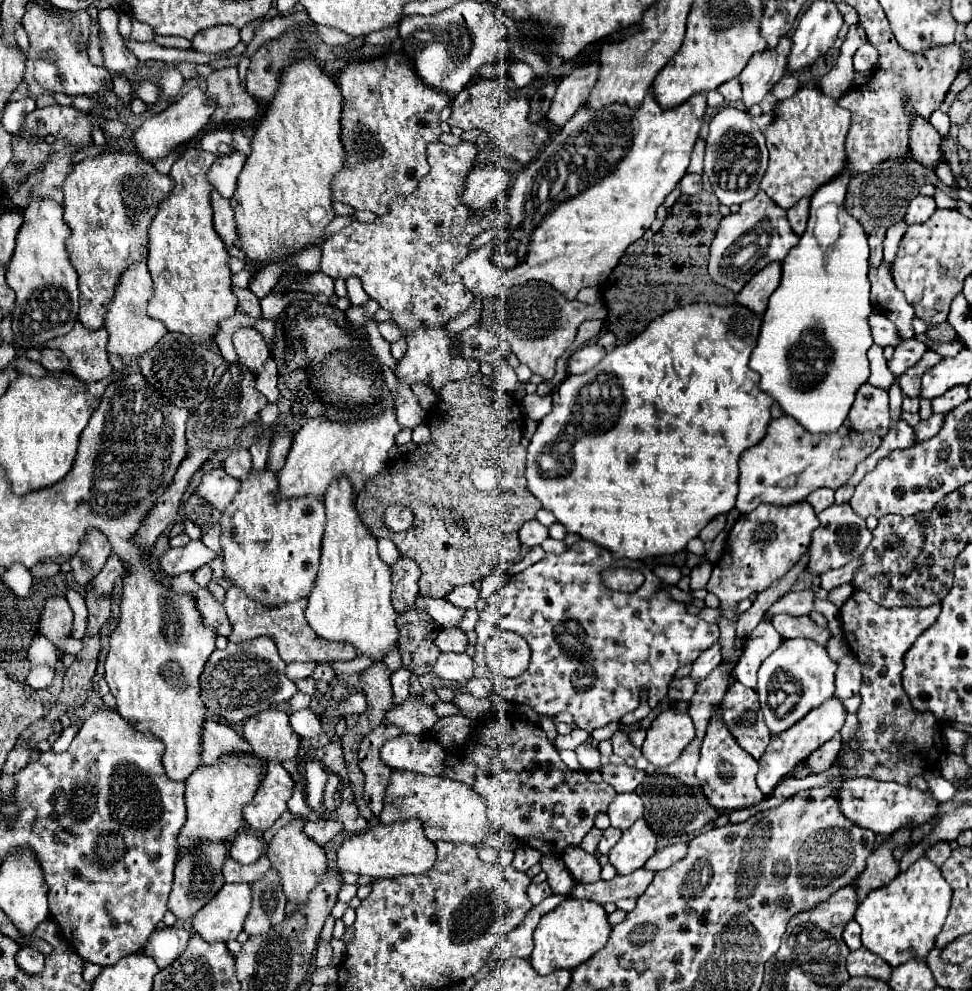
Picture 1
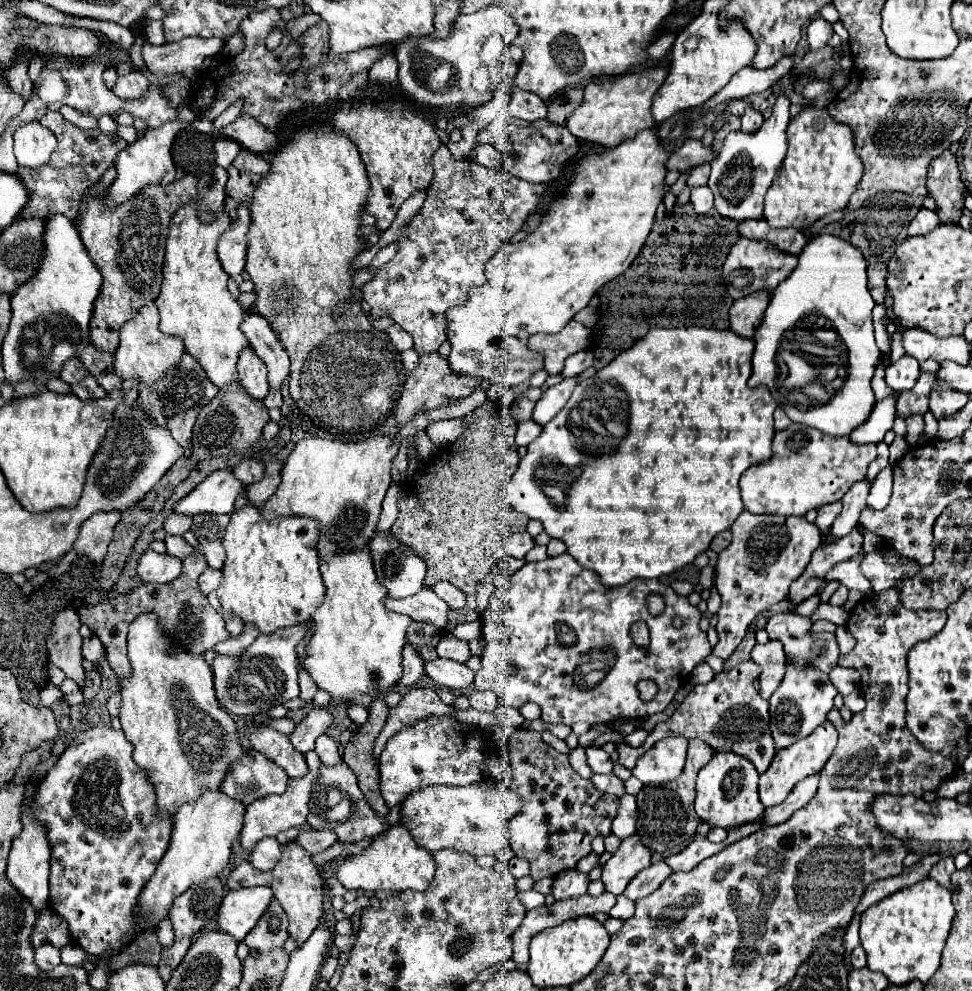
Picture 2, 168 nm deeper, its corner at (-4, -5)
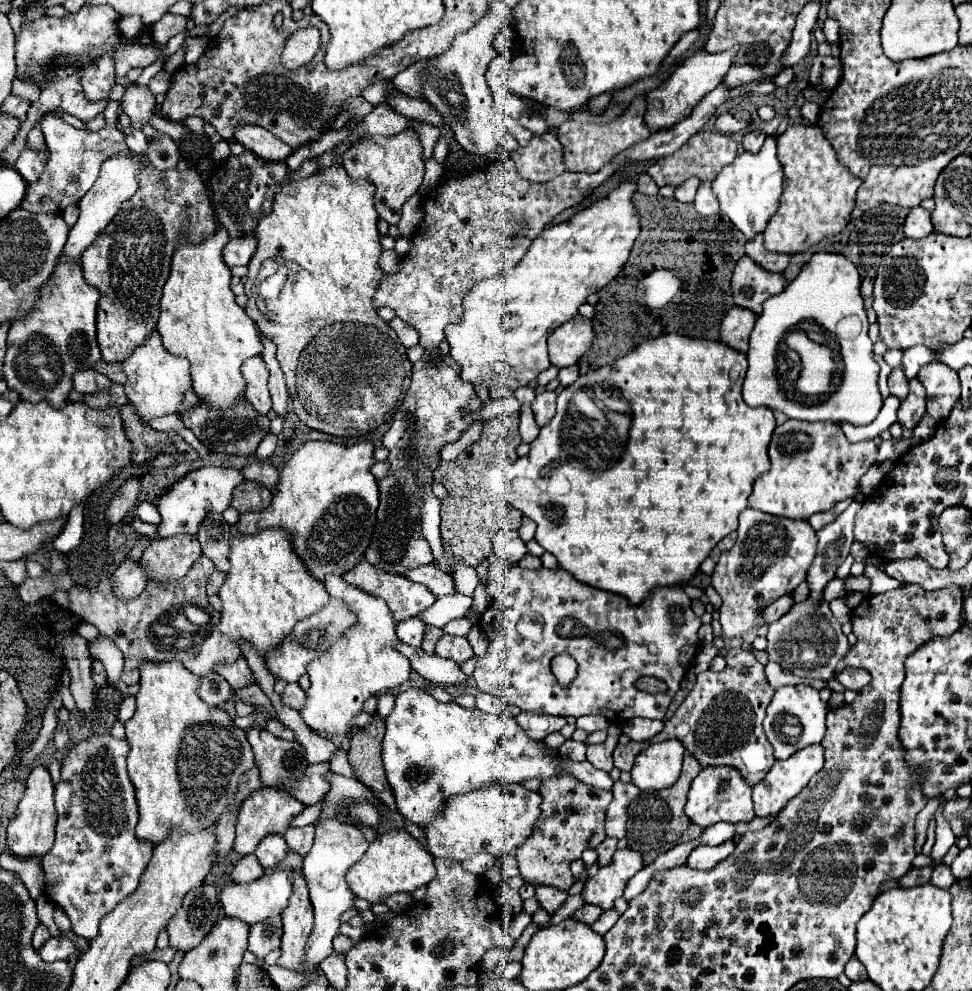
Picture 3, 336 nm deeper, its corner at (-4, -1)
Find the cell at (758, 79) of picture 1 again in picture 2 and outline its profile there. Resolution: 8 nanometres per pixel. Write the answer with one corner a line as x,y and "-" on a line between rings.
748,104
746,106
746,116
742,116
742,128
740,130
742,132
756,132
762,126
762,122
764,122
764,116

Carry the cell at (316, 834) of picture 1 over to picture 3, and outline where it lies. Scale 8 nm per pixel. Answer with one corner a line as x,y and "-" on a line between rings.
314,824
304,826
304,828
288,828
284,832
284,838
292,852
306,856
314,844

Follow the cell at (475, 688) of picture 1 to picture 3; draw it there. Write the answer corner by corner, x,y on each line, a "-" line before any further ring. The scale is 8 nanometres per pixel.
480,692
480,694
476,694
476,708
482,712
488,712
488,714
500,714
506,708
506,704
492,694

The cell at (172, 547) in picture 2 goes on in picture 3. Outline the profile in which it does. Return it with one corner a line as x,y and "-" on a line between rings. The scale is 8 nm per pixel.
182,534
154,540
142,554
142,562
148,566
152,578
176,580
186,576
200,556
202,552
198,538

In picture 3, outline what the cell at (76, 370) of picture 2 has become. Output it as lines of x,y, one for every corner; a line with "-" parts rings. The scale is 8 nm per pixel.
88,368
88,370
74,372
72,384
74,384
74,390
78,390
80,394
94,394
102,390
104,386
110,386
112,382
106,376
98,374
94,368

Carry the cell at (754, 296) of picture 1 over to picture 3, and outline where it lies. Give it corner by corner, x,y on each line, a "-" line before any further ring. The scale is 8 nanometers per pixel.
732,306
732,308
728,310
728,314
724,316
724,320
722,320
720,340
722,340
724,344
730,344
730,346
736,348
736,350
746,352
746,350
748,350
750,334
752,334
754,324
756,324
756,318
758,318
758,316
754,316
754,312
750,312
748,308

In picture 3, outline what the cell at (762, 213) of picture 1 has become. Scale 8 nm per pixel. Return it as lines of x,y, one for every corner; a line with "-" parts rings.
742,256
736,262
732,276
734,302
756,314
762,312
762,304
786,288
786,278
782,272
770,272
756,264
750,256

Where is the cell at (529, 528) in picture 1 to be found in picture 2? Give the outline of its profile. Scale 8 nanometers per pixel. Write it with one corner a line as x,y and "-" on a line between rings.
516,532
506,540
506,552
514,558
524,558
530,548
534,548
534,538
528,532

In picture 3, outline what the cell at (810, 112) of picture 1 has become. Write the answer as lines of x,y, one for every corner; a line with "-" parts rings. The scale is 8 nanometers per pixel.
790,124
778,136
778,160
784,166
784,190
778,210
770,216
764,230
764,246
774,252
796,254
822,238
842,232
850,220
854,196
862,180
846,172
824,132
814,124

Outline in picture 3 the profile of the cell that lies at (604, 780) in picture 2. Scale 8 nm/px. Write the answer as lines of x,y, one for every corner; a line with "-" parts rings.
408,688
396,696
396,706
386,718
382,760
398,812
418,826
428,824
450,796
482,784
514,784
526,778
554,776
560,770
598,790
610,790
614,784
608,772
594,768
590,762
570,762
562,756
556,762
526,736
514,718
506,720
478,708
468,710
454,702
442,704
420,688

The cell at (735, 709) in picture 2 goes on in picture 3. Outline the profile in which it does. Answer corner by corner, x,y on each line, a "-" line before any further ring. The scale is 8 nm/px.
728,650
726,668
722,672
706,670
698,674
698,680
690,694
684,698
676,714
664,724
664,730
658,732
648,742
628,742
616,746
614,766
620,770
632,770
634,758
640,750
648,748
652,742
664,742
674,738
674,728
680,722
690,724
690,732
682,738
686,750
690,750
702,766
736,766
748,784
758,784
770,766
774,764
774,750
764,734
762,722
766,718
766,706
770,704
774,690
766,682
764,666
748,650

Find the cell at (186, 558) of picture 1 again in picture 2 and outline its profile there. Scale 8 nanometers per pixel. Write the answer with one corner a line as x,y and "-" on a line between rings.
146,550
138,560
138,576
142,582
158,582
166,584
180,576
182,560
170,554
158,554
154,550

